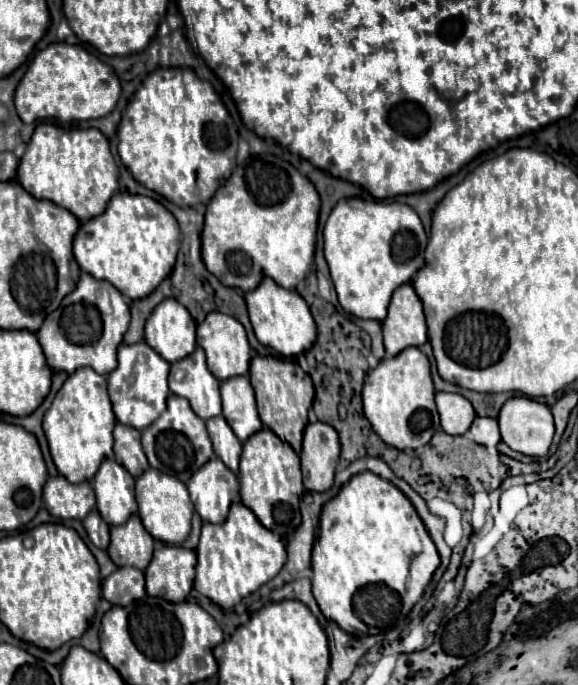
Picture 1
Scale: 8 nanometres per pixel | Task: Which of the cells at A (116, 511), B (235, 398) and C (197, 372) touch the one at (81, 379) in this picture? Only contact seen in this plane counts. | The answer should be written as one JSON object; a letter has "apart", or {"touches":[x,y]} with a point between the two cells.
{"A":{"touches":[100,465]},"B":"apart","C":"apart"}

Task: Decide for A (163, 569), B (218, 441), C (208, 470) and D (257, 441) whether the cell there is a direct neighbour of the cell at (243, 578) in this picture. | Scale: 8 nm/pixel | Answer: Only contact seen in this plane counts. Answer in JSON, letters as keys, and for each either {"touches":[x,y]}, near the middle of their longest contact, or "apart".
{"A":{"touches":[195,567]},"B":"apart","C":{"touches":[226,515]},"D":{"touches":[261,522]}}

